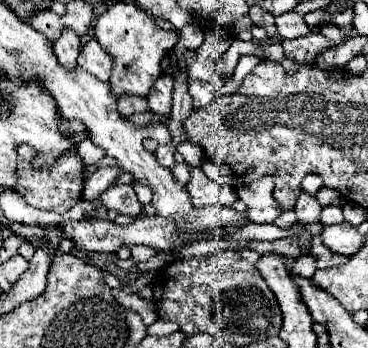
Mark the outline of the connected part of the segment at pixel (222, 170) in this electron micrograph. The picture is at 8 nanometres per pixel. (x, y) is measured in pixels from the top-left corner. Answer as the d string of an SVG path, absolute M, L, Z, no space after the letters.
M203 162L201 168L205 170L205 174L217 182L223 182L223 184L233 184L233 180L237 178L225 164L213 164L213 162Z

